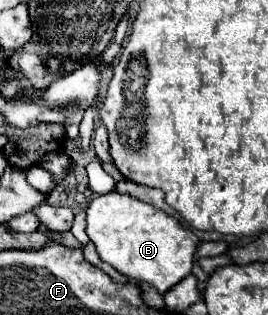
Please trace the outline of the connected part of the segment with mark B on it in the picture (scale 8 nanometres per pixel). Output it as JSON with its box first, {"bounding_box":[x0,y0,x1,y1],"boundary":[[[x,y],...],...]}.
{"bounding_box":[87,191,201,293],"boundary":[[[119,191],[91,199],[87,207],[87,235],[105,263],[131,279],[151,283],[159,293],[167,293],[191,273],[193,257],[201,243],[199,237],[193,231],[183,229],[175,217]]]}

